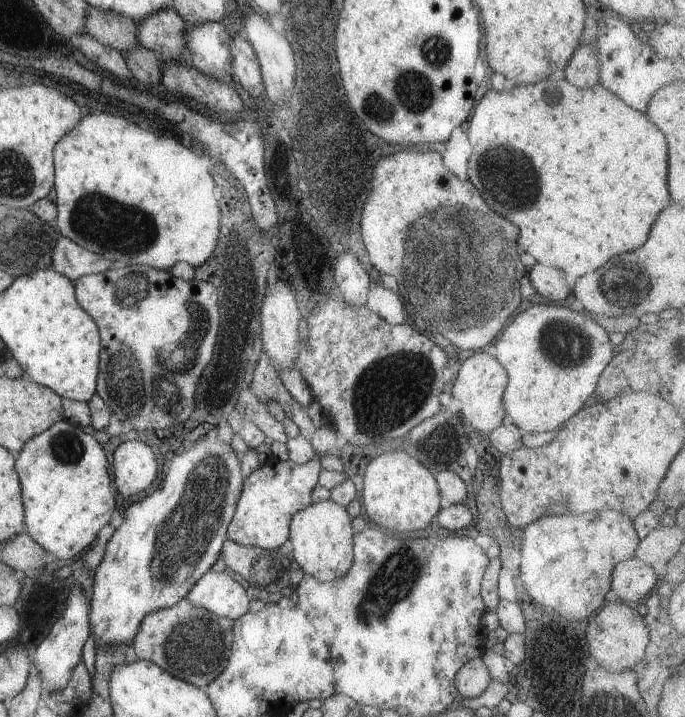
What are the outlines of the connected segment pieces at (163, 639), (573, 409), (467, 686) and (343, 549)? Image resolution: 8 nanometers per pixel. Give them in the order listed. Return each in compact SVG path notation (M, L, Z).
M184 597L170 608L156 610L145 616L131 645L138 660L157 664L172 676L204 689L224 672L228 664L234 638L232 626L233 620L198 608Z
M552 304L530 306L500 332L492 352L508 373L504 410L524 434L557 430L590 403L601 372L614 356L608 334L600 321L582 311Z
M480 656L467 662L457 672L455 687L464 698L476 698L488 688L490 681L490 672Z
M335 502L311 503L308 508L294 513L289 524L289 540L292 543L294 560L305 575L312 576L320 582L330 582L342 578L352 568L353 538L352 518L346 508Z

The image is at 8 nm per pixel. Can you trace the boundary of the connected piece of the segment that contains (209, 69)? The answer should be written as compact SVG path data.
M202 22L198 26L188 27L186 30L186 55L188 62L198 72L213 81L222 81L226 75L227 64L232 64L231 37L226 33L224 26L219 22Z

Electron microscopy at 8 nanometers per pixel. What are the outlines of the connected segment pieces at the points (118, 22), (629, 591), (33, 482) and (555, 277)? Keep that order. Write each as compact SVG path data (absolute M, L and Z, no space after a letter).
M88 7L84 31L101 42L102 46L110 46L122 54L139 45L137 24L134 20L114 12L104 12L99 8Z
M634 557L633 559L628 559L619 562L618 564L616 564L614 570L612 571L612 580L611 580L612 592L614 592L614 594L616 594L616 596L618 596L618 598L620 598L620 600L622 600L623 602L641 602L641 601L649 600L653 596L653 588L657 586L658 582L663 582L663 581L658 581L659 580L659 577L657 576L658 571L659 570L651 567L650 565L644 564L641 560L638 560L636 557Z
M62 419L60 422L56 422L40 434L37 434L34 438L31 438L26 444L22 447L22 450L19 452L18 458L15 460L15 470L18 474L21 490L22 490L22 502L25 512L25 526L26 533L34 539L34 542L38 542L46 552L52 552L57 558L74 558L76 554L84 552L86 548L89 548L90 544L96 540L98 532L104 526L110 523L112 519L112 511L116 508L116 491L112 488L112 478L110 474L106 472L108 465L108 460L106 458L106 453L104 452L104 446L101 445L94 437L90 434L84 432L83 427L72 424L70 421Z
M536 263L528 276L536 292L550 302L562 302L572 291L566 282L565 272L562 272L560 268Z

